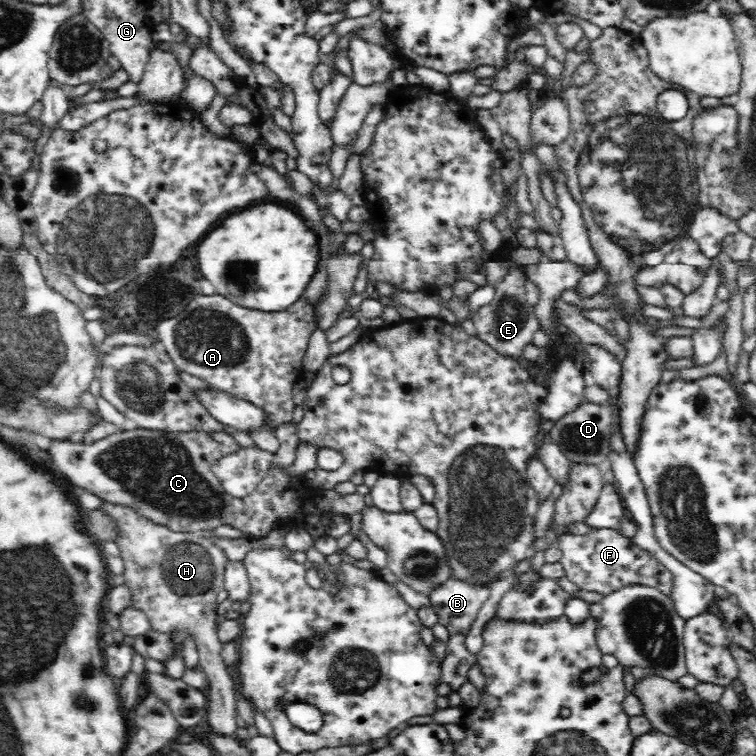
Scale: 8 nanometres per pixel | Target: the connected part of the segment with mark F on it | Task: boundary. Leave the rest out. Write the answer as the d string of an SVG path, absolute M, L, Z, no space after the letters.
M590 527L588 532L584 534L572 534L570 532L562 532L557 536L557 539L555 540L554 546L556 548L559 548L562 551L562 559L561 564L563 565L563 570L565 571L565 576L570 580L570 583L572 585L576 586L576 589L584 590L587 592L596 592L598 595L609 596L610 594L613 594L614 592L619 592L622 588L625 588L629 585L643 585L643 586L650 586L654 588L658 588L663 594L670 595L672 590L672 583L673 583L673 575L668 571L664 565L662 565L658 558L656 558L656 555L654 553L647 551L644 548L640 548L640 546L634 544L631 540L628 540L625 536L622 536L620 534L620 531L613 529L613 528L592 528Z

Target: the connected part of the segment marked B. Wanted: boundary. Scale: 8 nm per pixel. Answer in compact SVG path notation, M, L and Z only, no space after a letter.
M498 576L496 579L491 581L490 583L478 584L478 583L467 583L465 580L451 579L444 587L439 587L430 598L434 611L438 615L439 624L446 627L448 631L450 631L450 635L456 634L456 632L465 632L468 633L476 615L480 608L482 608L483 604L489 599L492 592L492 582L498 582L503 577Z

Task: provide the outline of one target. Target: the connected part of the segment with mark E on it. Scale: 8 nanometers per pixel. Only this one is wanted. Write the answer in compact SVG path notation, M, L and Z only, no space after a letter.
M511 264L504 280L496 285L496 293L492 301L480 306L471 316L476 329L476 337L484 344L490 345L502 356L520 358L526 346L533 342L534 332L539 327L534 307L526 301L526 280L521 273L520 265Z

